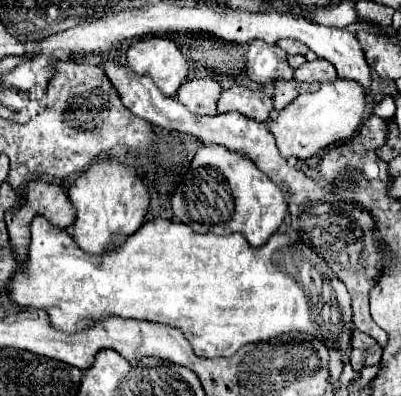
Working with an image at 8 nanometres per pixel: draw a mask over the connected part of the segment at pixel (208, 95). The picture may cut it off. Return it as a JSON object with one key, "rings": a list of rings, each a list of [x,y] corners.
{"rings":[[[211,78],[187,80],[177,90],[177,100],[181,104],[185,104],[195,114],[207,114],[207,116],[217,114],[215,104],[217,104],[219,96],[221,96],[221,86],[219,86],[219,82],[215,82]]]}

